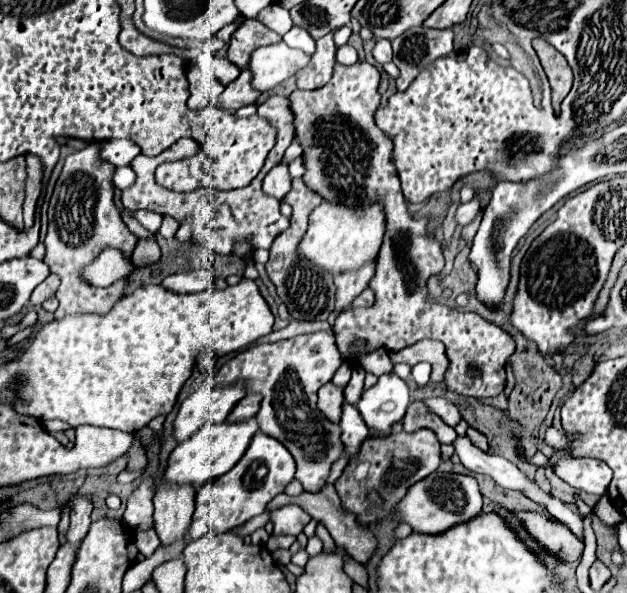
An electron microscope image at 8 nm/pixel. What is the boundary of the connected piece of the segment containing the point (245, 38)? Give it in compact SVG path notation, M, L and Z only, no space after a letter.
M246 20L232 34L232 40L230 40L230 46L228 46L228 60L244 70L244 68L248 68L248 60L250 60L252 50L256 50L260 46L276 44L280 40L282 40L282 36L278 36L276 32L266 28L262 22Z

